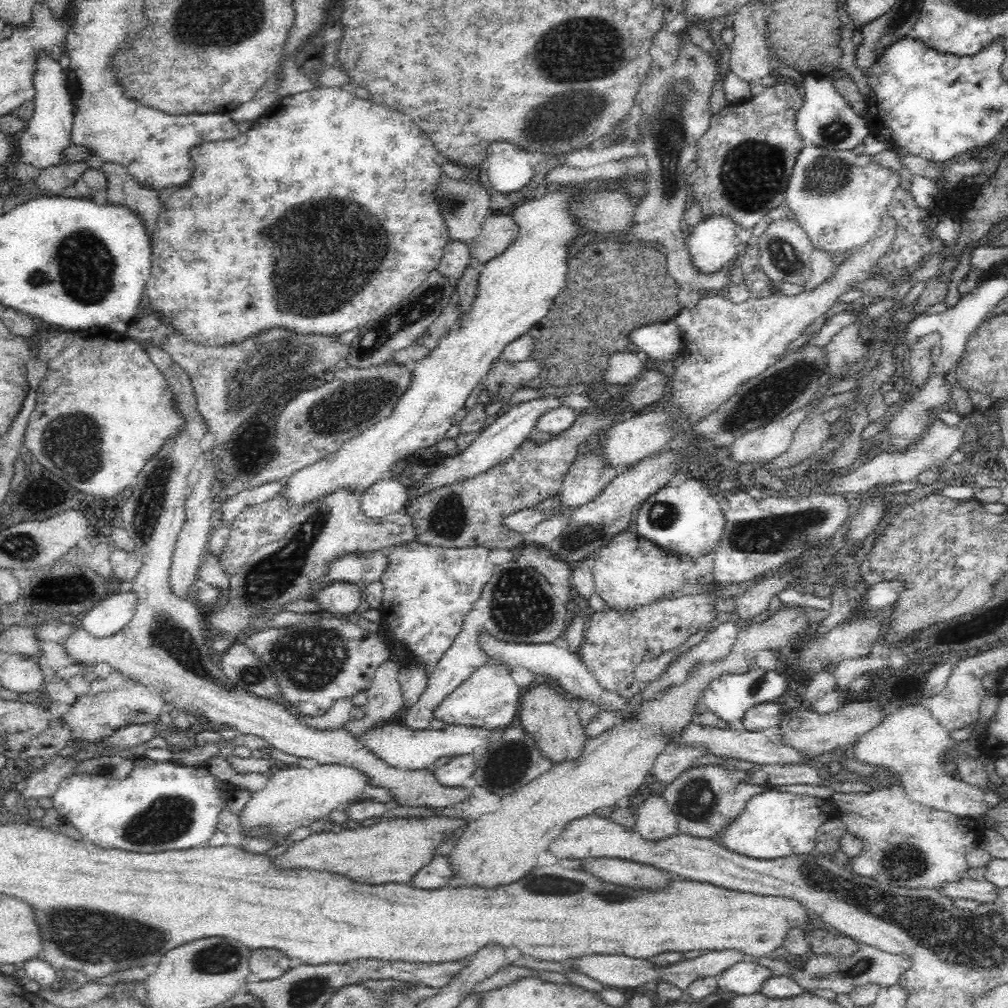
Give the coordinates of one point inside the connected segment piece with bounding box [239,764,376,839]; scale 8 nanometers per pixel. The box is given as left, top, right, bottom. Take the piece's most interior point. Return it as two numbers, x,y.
293,796

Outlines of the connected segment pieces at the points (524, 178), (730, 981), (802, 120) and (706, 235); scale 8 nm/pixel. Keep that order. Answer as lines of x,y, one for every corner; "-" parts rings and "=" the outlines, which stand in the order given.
492,142
485,151
488,176
499,193
512,193
528,184
533,175
530,154
510,142
=
740,960
715,976
716,990
740,996
753,995
760,992
766,979
774,976
776,975
772,975
770,968
757,963
756,960
=
808,74
802,81
804,93
802,104
794,114
795,132
802,142
802,147
814,146
830,150
852,151
870,134
866,119
854,112
846,99
832,85
831,76
813,76
=
722,217
700,221
686,238
689,264
694,266
695,276
714,276
733,268
732,256
742,246
735,236
734,223

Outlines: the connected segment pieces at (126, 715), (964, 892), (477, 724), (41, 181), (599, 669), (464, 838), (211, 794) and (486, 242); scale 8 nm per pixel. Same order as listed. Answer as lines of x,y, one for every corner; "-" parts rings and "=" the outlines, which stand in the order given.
113,672
105,680
94,680
89,692
76,698
68,712
58,720
66,729
67,744
76,747
88,746
110,739
116,731
127,726
157,720
165,709
167,703
160,693
=
963,877
952,882
942,882
936,886
936,893
947,900
972,900
973,902
986,903
994,901
997,888
986,880
=
498,663
482,664
436,707
435,718
451,727
476,728
486,731
508,729
518,714
525,691
514,681
514,673
=
82,160
60,161
40,170
36,184
42,190
50,190
54,194
60,194
60,190
72,185
74,178
78,178
87,169
86,162
82,162
=
683,595
674,599
659,599
650,604
635,605
630,609
609,608
602,612
594,613
587,624
584,648
579,656
587,664
590,671
598,678
598,683
604,689
618,692
624,698
632,698
641,690
641,683
636,682
633,675
634,668
649,659
660,657
667,651
676,649
708,625
715,618
715,600
706,595
=
792,609
780,611
762,624
739,632
732,654
726,660
702,667
700,672
696,672
690,678
690,682
672,688
668,696
659,701
651,705
641,704
636,710
641,723
615,723
612,728
588,739
580,760
552,765
550,770
542,773
537,779
504,795
498,810
479,816
467,824
456,846
453,846
450,853
445,856
450,867
450,881
447,882
447,886
470,887
488,892
508,886
530,874
537,865
537,856
547,851
551,841
558,836
568,820
576,820
578,817
594,813
594,809
597,808
625,802
644,784
646,776
651,773
656,758
664,748
664,741
656,733
658,726
686,726
690,723
690,710
699,698
699,693
703,692
713,679
722,674
744,672
751,662
756,662
760,650
772,649
778,652
809,625
801,613
=
143,756
136,759
134,770
123,781
74,772
59,784
52,797
53,807
63,820
78,829
83,840
98,844
103,849
154,853
208,845
208,841
218,830
219,816
227,809
235,790
231,784
218,780
209,771
207,762
199,766
180,766
174,761
154,762
=
488,214
480,232
467,243
472,257
482,266
502,254
518,236
518,225
512,216

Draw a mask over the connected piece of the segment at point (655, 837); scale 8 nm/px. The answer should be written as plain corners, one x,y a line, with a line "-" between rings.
651,795
637,810
634,831
648,842
665,841
679,834
677,816
662,796

